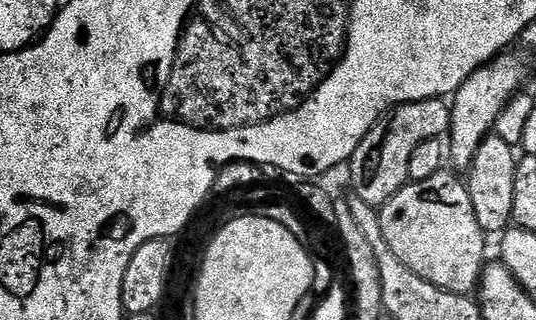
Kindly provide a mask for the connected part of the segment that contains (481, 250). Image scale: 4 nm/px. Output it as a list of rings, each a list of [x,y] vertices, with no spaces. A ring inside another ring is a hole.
[[[444,167],[437,175],[429,175],[429,179],[404,185],[382,205],[379,218],[385,243],[389,243],[393,255],[397,255],[409,271],[446,293],[471,295],[476,292],[488,260],[489,237],[481,223],[477,223],[477,215],[473,215],[473,199],[469,199],[467,182],[458,172]]]

